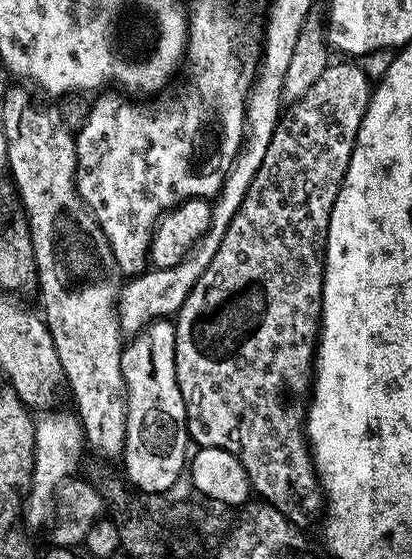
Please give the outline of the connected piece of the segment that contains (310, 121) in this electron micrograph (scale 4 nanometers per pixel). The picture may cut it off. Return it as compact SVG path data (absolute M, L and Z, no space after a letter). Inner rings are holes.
M348 59L330 63L322 75L302 99L291 106L292 117L285 116L276 126L270 147L266 147L266 159L262 159L262 167L258 167L258 175L254 175L254 183L250 183L250 191L242 199L242 207L238 207L238 215L230 223L226 235L222 239L222 247L218 247L218 255L210 259L210 267L194 283L188 298L182 303L180 312L175 314L176 326L176 378L182 391L182 399L186 403L188 416L188 436L197 446L205 449L221 449L232 453L246 471L248 481L252 484L252 493L261 501L274 506L290 524L297 527L312 525L321 520L326 509L324 490L320 488L320 476L316 474L316 465L312 461L312 451L308 447L306 432L306 406L310 400L310 390L314 380L314 358L316 342L320 335L320 312L322 311L322 295L324 294L324 249L328 245L328 224L330 211L334 207L334 199L344 182L348 164L354 151L354 143L358 131L362 127L362 119L368 110L368 101L372 97L374 85L365 75L359 64Z

